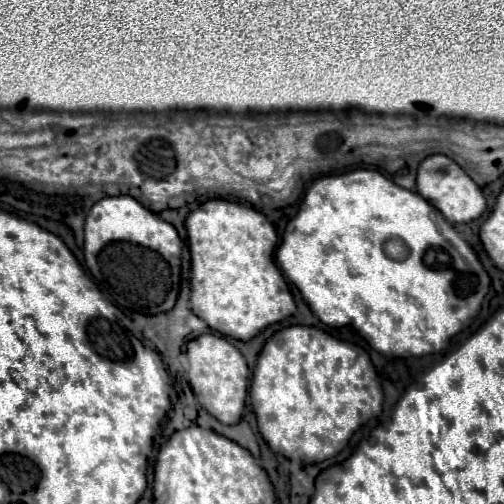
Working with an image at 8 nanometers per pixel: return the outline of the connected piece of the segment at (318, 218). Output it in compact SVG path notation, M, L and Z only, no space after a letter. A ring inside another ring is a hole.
M354 169L354 171L342 173L342 175L328 175L328 177L316 179L312 183L312 187L306 191L306 197L302 201L302 211L298 211L298 215L286 225L282 243L276 251L276 259L278 259L286 279L300 289L302 297L306 299L306 303L318 315L318 319L322 323L326 323L330 327L344 327L344 325L354 327L378 353L388 355L388 357L406 357L406 355L422 357L422 355L430 355L430 353L436 353L436 351L444 349L448 339L452 335L456 335L460 329L464 329L468 323L472 323L472 319L478 315L482 299L484 299L484 295L488 293L488 287L490 287L488 273L480 265L472 247L454 231L454 227L426 199L422 199L422 195L418 195L414 191L408 191L404 187L398 187L396 183L386 179L382 173L372 171L372 169ZM390 239L400 239L406 245L406 249L408 249L406 259L398 261L398 259L392 259L392 257L386 255L384 245Z

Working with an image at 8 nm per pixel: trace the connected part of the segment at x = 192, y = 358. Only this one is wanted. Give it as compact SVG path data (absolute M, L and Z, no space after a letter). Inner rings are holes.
M206 333L206 335L200 335L192 341L188 341L186 357L188 357L188 365L190 365L188 381L192 385L192 391L194 391L194 397L198 399L198 403L220 423L226 423L226 425L238 423L242 417L251 376L244 355L232 343L228 343L224 337Z

